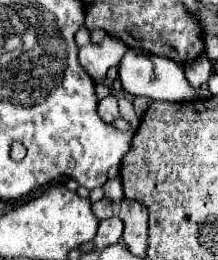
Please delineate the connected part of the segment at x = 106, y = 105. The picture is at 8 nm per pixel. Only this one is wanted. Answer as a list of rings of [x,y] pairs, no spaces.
[[[109,94],[107,98],[103,98],[99,102],[99,116],[111,124],[115,118],[119,118],[119,106],[117,106],[117,98],[113,94]]]

